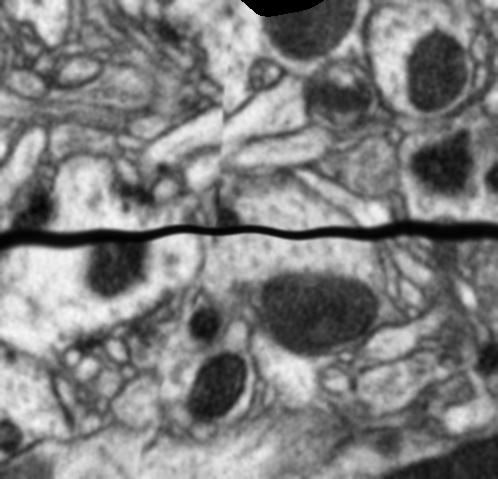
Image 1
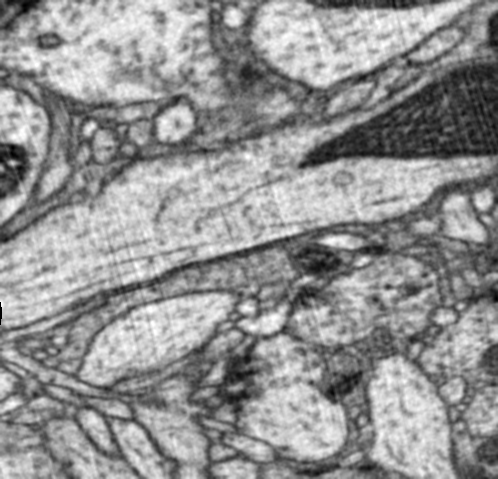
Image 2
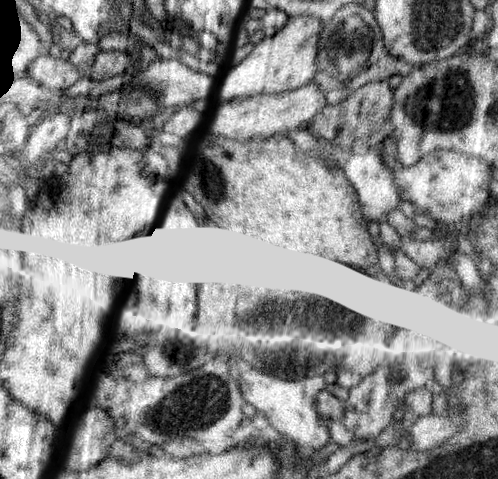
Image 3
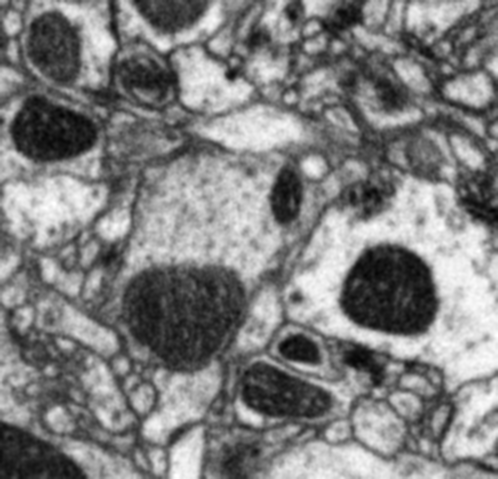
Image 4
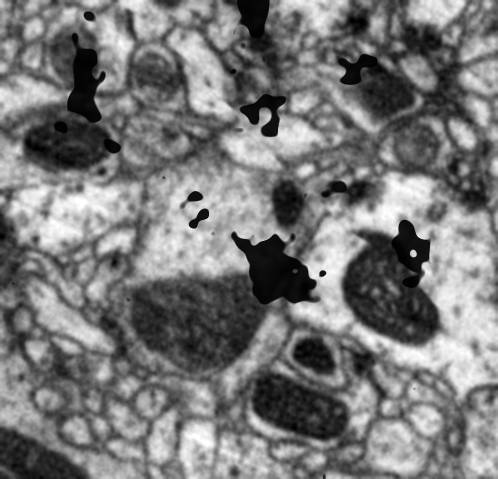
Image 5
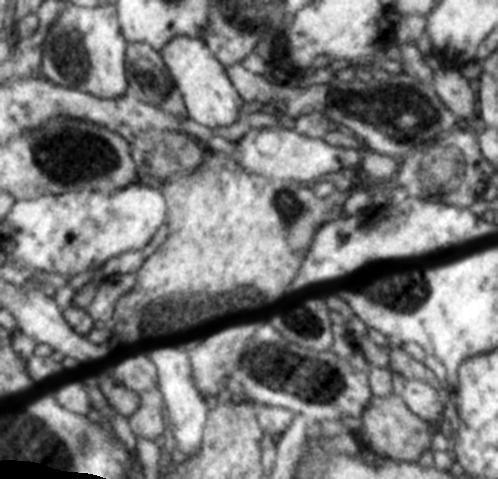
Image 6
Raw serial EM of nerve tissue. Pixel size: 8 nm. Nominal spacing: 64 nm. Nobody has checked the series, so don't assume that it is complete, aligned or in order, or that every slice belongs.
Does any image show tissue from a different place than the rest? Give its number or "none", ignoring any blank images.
2

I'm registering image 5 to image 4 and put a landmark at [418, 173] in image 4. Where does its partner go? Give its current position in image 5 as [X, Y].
[409, 163]

